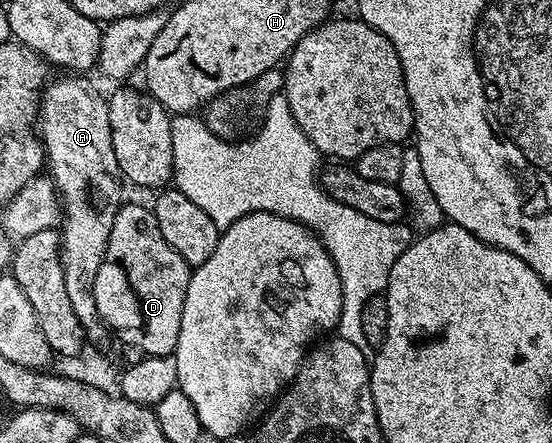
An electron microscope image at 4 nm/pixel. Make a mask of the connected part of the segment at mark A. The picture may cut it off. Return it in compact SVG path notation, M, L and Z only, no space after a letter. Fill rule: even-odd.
M60 76L56 83L45 85L38 111L38 137L44 143L46 170L52 179L52 185L62 207L62 225L59 227L60 263L62 276L66 280L66 292L74 308L74 316L84 329L85 339L89 343L103 343L110 331L94 304L94 280L98 268L104 262L106 244L110 240L110 228L114 228L114 216L122 205L120 182L122 175L115 159L114 145L111 143L110 112L105 95L100 95L84 76Z

